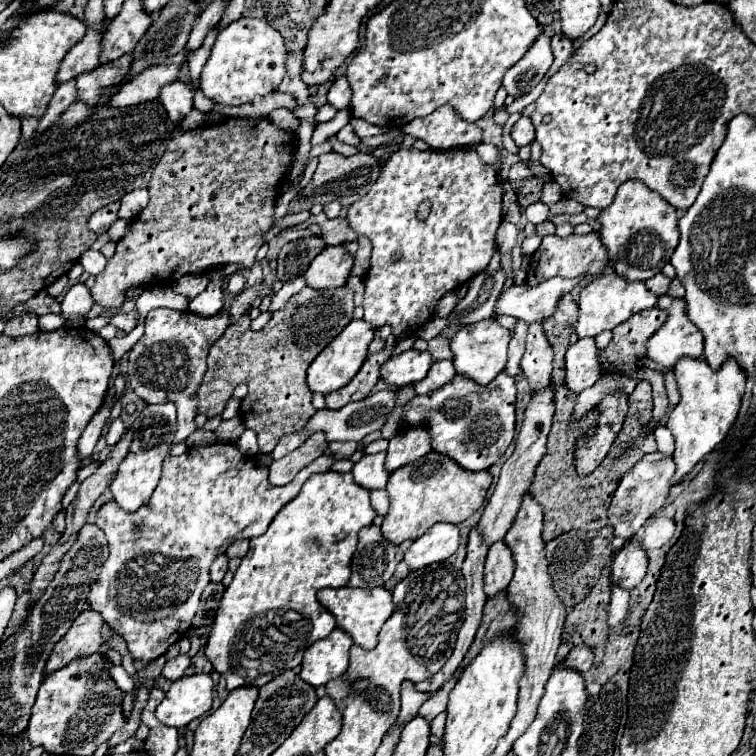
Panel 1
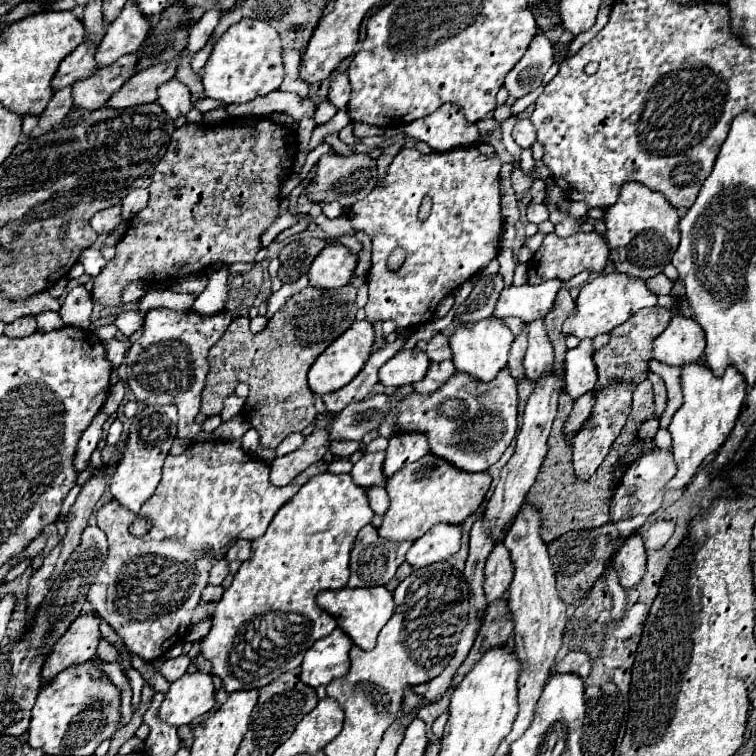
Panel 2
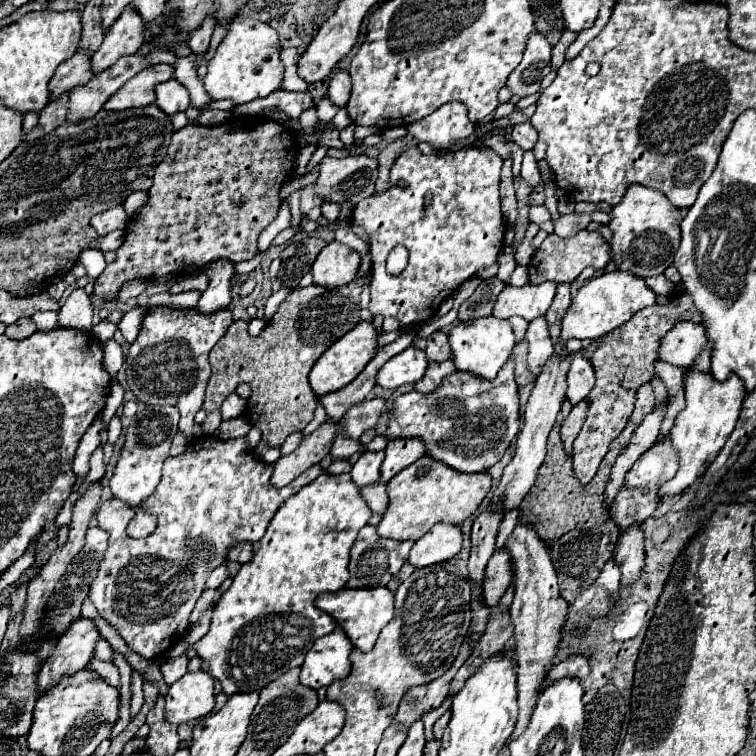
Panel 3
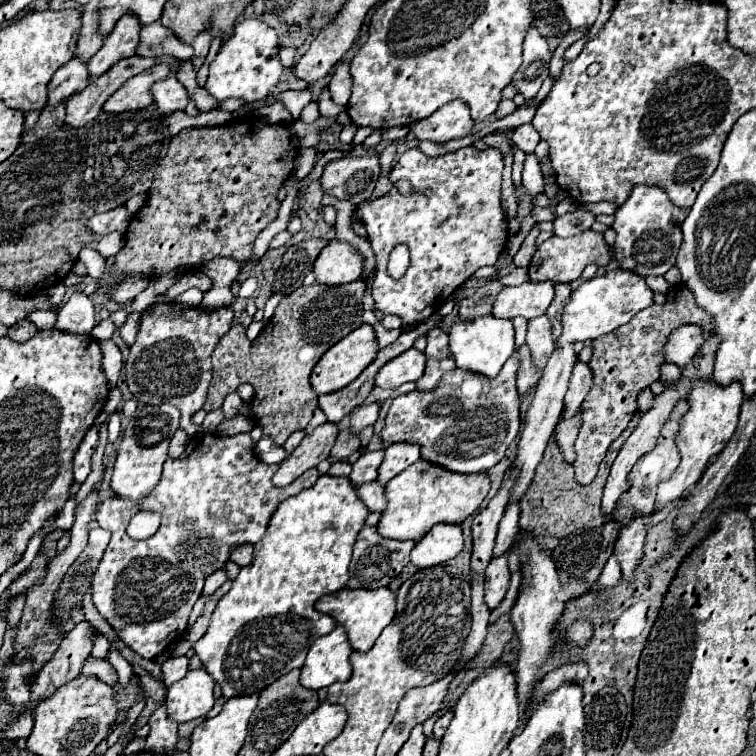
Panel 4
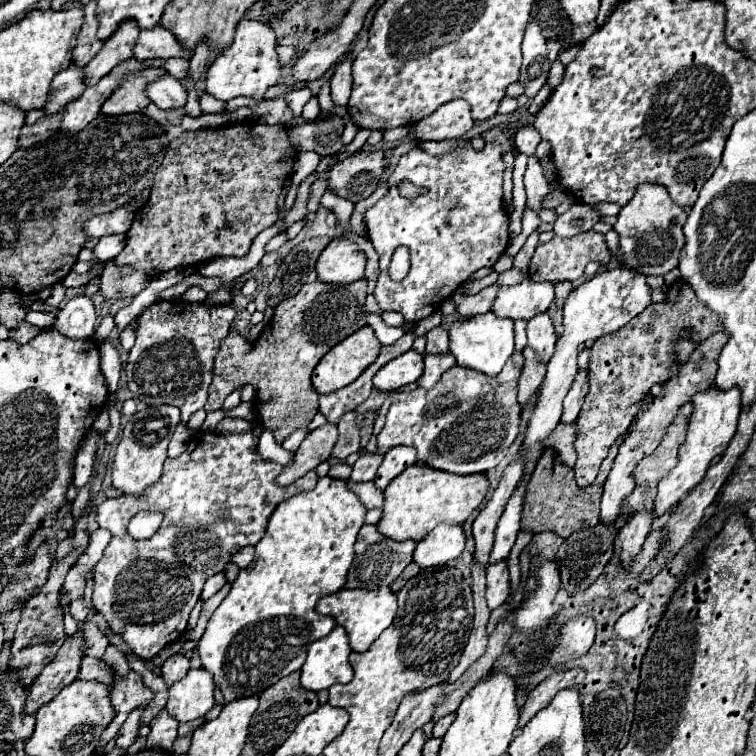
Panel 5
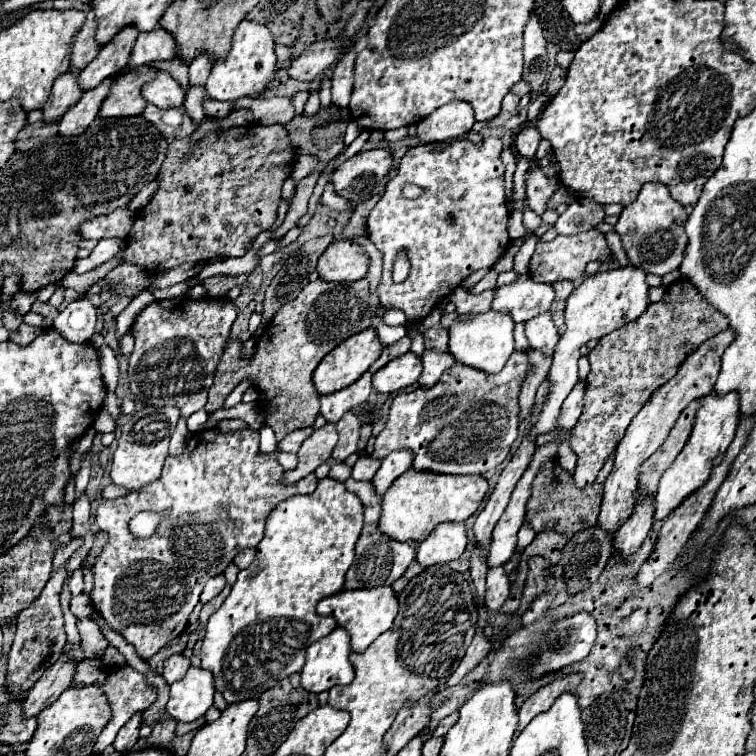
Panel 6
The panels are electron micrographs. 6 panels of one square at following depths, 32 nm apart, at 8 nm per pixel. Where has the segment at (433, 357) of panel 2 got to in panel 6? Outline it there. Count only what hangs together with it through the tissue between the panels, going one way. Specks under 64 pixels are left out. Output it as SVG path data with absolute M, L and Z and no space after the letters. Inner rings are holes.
M432 326L424 332L424 344L428 350L448 350L448 330Z

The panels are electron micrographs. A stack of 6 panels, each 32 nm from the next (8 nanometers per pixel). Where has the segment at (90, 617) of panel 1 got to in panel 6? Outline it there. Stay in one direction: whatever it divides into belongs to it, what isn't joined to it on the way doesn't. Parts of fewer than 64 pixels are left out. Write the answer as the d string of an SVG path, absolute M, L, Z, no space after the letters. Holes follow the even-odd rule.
M66 654L60 656L60 660L44 672L44 676L34 684L32 692L28 692L26 700L22 702L22 716L34 718L40 710L48 708L48 704L54 704L58 696L72 684L72 676L76 674L76 662L68 660Z

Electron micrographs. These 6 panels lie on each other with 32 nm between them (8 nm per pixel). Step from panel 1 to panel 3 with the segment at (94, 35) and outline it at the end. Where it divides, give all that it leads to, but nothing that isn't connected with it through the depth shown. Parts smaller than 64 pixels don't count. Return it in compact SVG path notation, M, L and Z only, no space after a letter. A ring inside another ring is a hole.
M78 50L72 58L58 66L56 74L48 82L50 100L58 100L64 92L70 92L76 86L84 86L86 82L92 80L92 76L94 74L90 70L90 58Z

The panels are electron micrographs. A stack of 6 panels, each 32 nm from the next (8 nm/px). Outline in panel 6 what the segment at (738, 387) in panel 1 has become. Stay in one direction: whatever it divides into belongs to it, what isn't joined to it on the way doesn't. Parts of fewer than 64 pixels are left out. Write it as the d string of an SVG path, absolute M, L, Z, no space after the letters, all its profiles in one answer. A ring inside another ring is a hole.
M714 392L710 396L704 396L698 400L700 412L696 414L696 424L692 428L692 436L688 438L688 444L682 448L682 452L676 456L672 466L664 472L658 484L656 492L656 512L654 520L664 520L670 516L690 494L694 494L698 488L702 488L714 468L714 462L724 456L730 442L734 440L736 426L740 420L740 404L736 392L730 392L728 396L716 396Z

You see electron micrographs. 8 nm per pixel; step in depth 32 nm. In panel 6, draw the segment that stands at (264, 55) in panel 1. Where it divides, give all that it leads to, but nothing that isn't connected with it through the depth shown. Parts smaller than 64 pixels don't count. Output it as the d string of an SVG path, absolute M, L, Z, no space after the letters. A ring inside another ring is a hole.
M242 20L234 30L232 50L226 60L218 60L212 66L210 78L206 82L206 92L214 100L234 102L242 96L260 96L260 92L274 80L276 72L276 54L274 54L274 40L268 28L258 22Z

